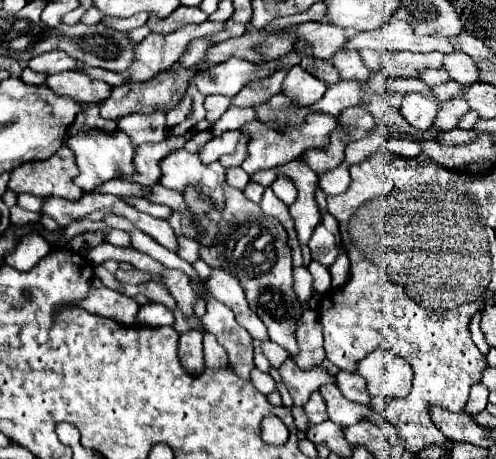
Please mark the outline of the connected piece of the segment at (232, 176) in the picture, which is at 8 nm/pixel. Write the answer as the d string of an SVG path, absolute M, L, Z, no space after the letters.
M241 167L227 169L227 183L237 187L237 189L245 189L245 185L249 183L249 175Z

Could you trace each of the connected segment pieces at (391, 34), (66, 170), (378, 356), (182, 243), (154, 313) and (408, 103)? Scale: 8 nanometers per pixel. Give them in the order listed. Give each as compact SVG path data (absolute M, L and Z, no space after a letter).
M389 19L383 27L367 33L355 33L347 47L349 49L377 49L377 51L419 51L419 53L429 53L429 51L443 51L443 53L453 53L457 47L451 43L453 37L437 37L433 35L415 35L411 25L401 21L401 19Z
M67 145L45 161L29 161L11 173L9 189L15 193L33 193L37 197L65 197L77 201L83 191L73 183L77 177L75 155Z
M377 349L369 353L359 365L357 373L365 377L373 397L407 397L411 391L411 365L391 351Z
M177 237L179 241L179 257L187 263L195 263L199 259L199 243L189 237Z
M149 302L141 305L136 318L139 324L151 327L173 326L173 313L161 303Z
M407 93L399 111L409 121L409 125L413 125L417 131L427 131L433 125L439 107L423 95Z

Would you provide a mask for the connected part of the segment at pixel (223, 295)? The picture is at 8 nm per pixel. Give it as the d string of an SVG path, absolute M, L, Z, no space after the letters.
M213 269L211 277L207 279L207 287L211 291L213 297L217 297L217 301L225 303L237 317L237 321L249 331L251 337L265 341L267 339L267 329L261 323L261 319L249 309L249 303L245 299L245 291L241 289L239 281L235 277L231 277L229 273L221 271L221 269Z

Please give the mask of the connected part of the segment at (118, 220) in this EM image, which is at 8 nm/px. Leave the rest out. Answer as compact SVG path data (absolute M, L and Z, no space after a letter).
M107 215L107 217L103 217L103 221L109 225L109 227L113 227L113 229L121 229L121 231L133 231L133 223L129 221L129 219L125 219L125 217L117 217L117 215Z

